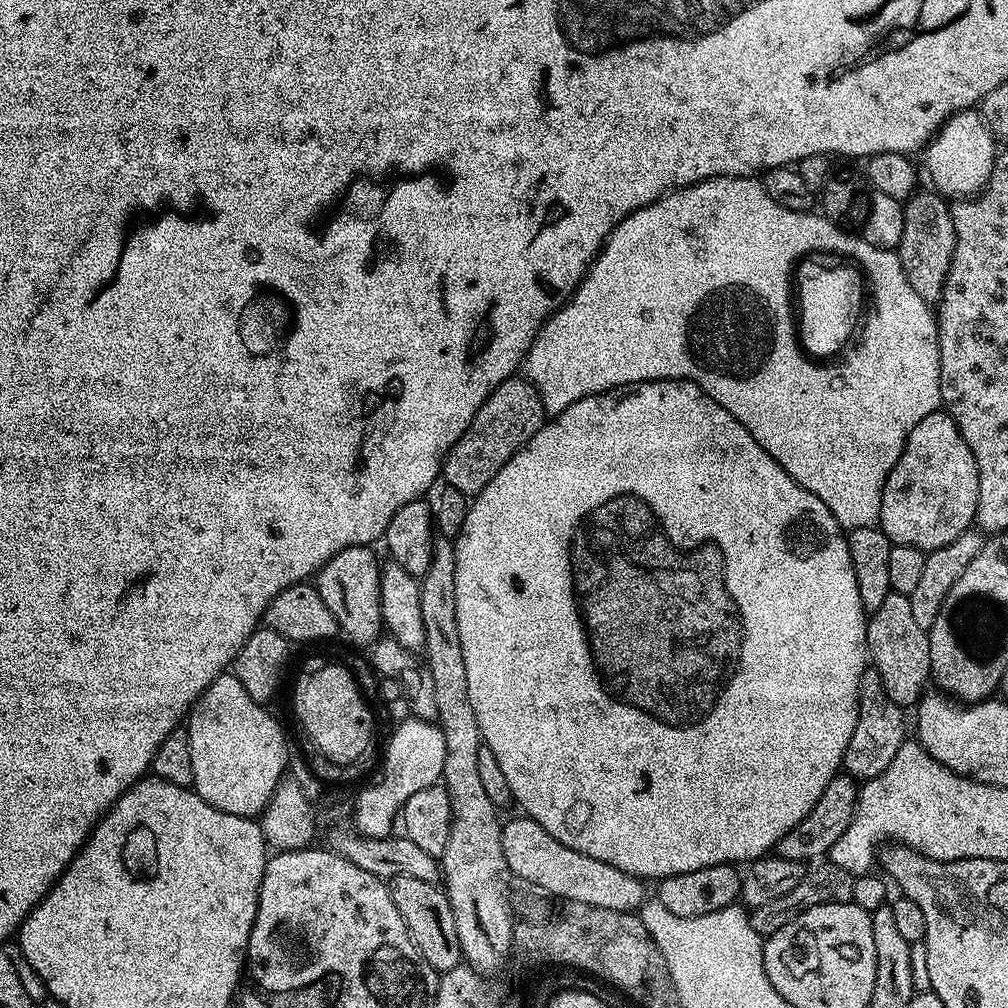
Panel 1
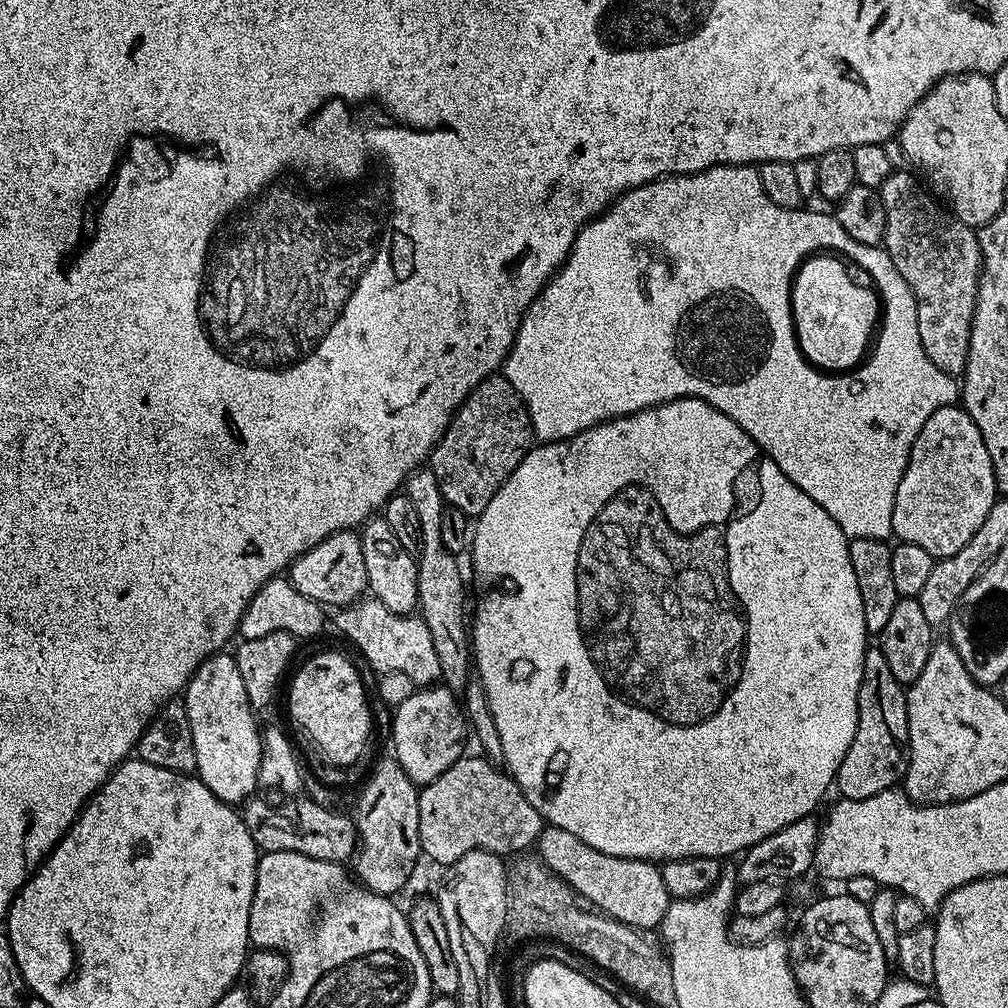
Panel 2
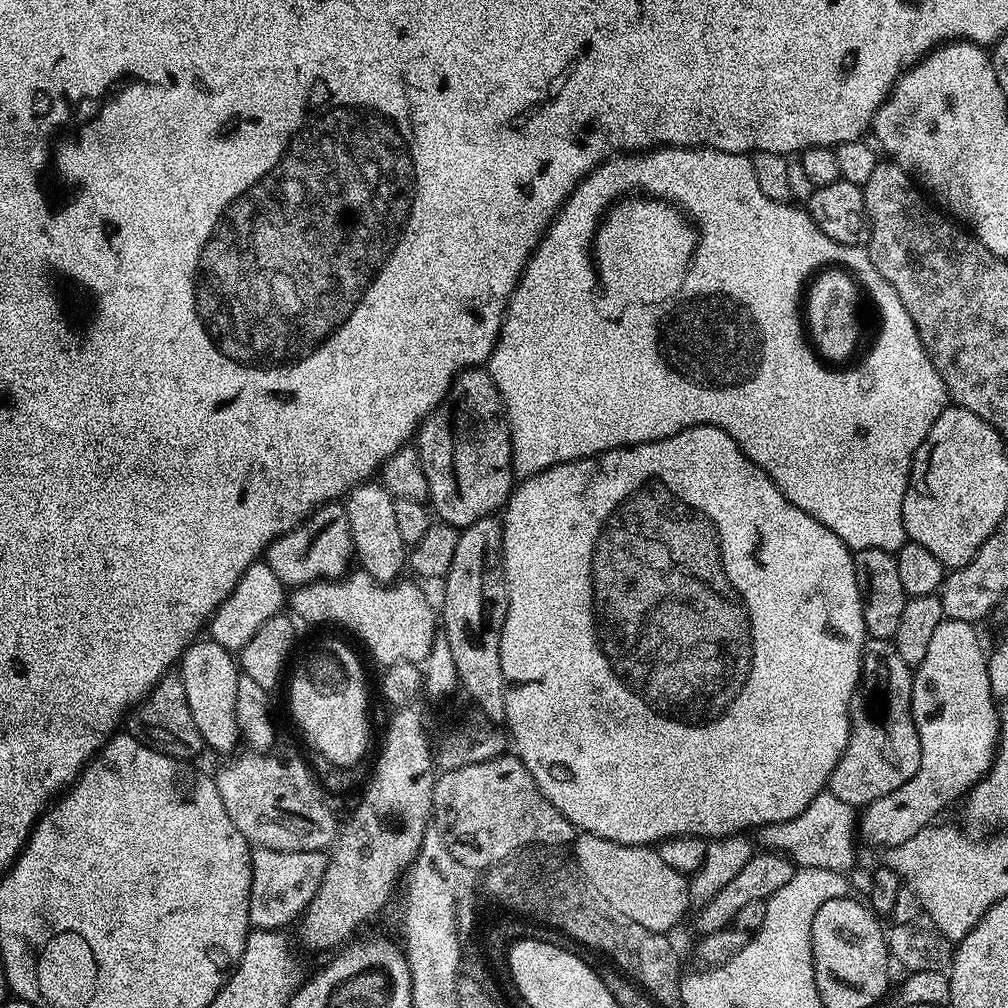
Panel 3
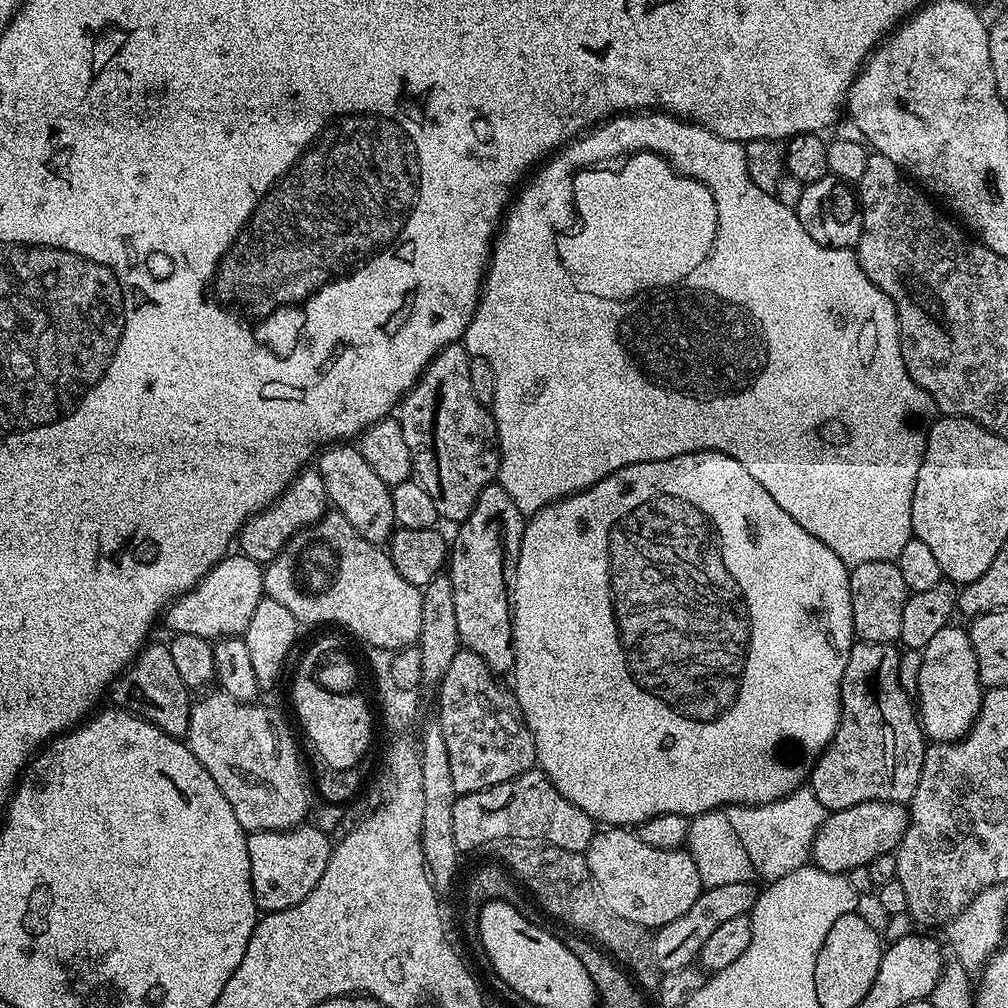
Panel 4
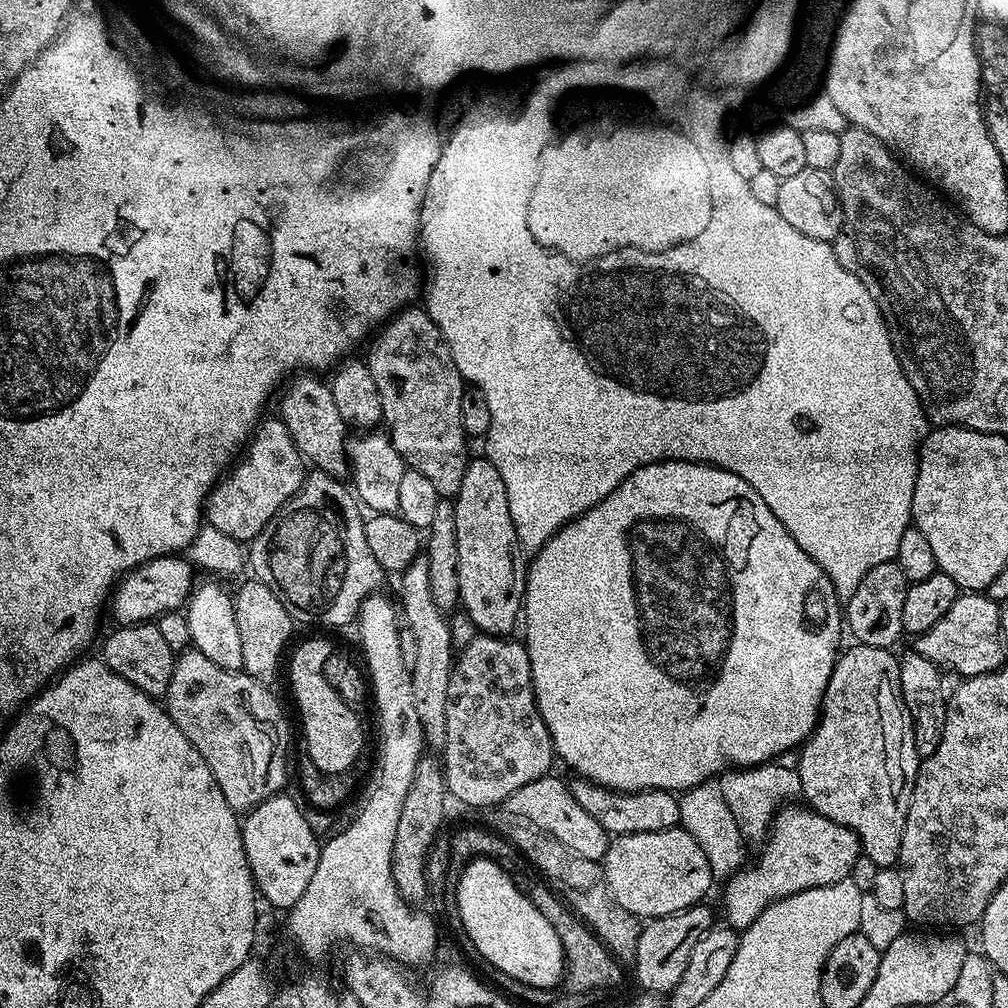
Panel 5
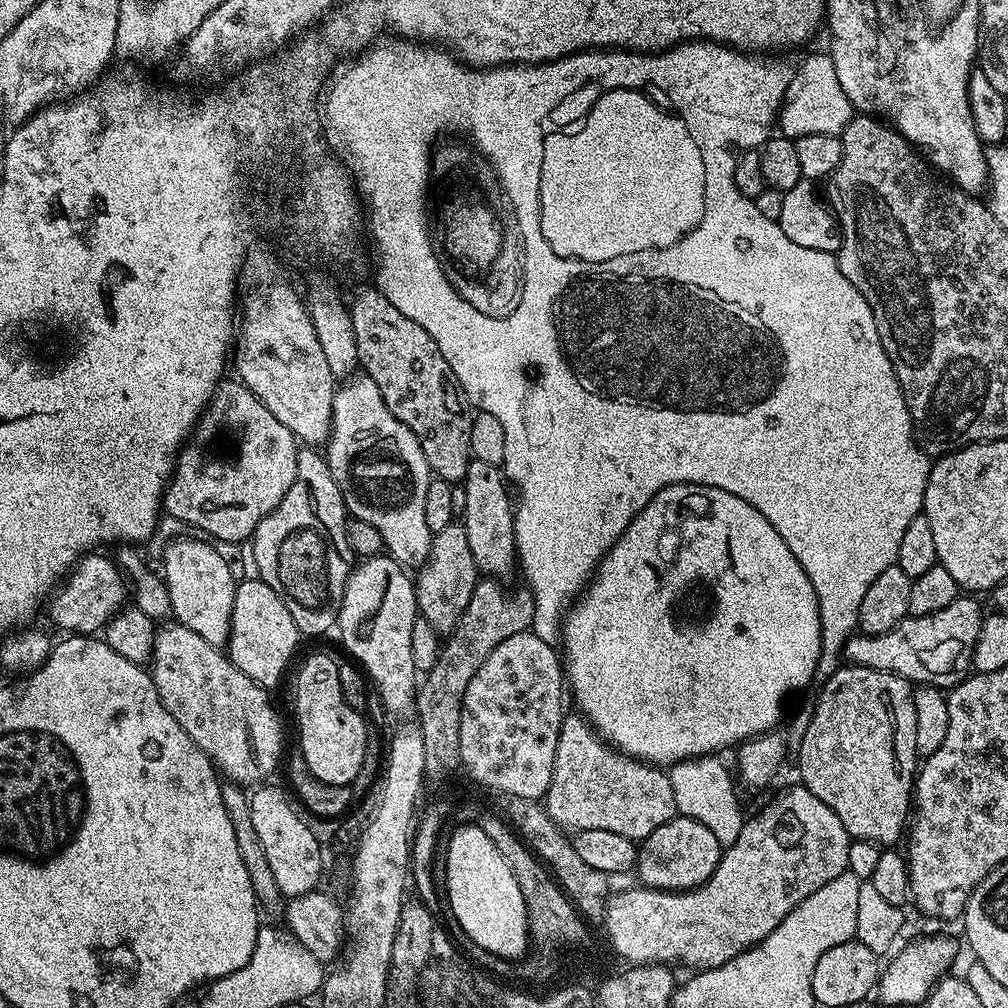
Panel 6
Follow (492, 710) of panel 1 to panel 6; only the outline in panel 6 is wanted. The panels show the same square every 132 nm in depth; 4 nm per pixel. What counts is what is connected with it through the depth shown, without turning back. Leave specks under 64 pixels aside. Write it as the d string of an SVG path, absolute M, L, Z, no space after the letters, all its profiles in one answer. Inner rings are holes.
M671 484L658 490L646 502L644 509L630 522L630 526L612 543L612 549L600 559L586 591L567 609L562 620L562 667L570 696L576 699L585 720L613 748L626 756L657 766L671 766L681 760L719 753L719 748L739 746L745 740L761 736L777 727L784 703L791 692L813 683L816 663L820 661L820 615L818 598L806 570L790 554L790 546L782 542L782 534L770 526L750 502L734 498L726 490L701 484Z

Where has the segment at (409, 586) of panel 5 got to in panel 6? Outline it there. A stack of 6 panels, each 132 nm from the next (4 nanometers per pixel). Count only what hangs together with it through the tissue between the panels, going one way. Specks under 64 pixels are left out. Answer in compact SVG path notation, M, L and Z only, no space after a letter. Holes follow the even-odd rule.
M454 522L446 526L446 530L433 532L428 559L419 572L420 577L417 575L414 580L419 615L428 619L437 633L452 632L458 618L462 618L462 610L466 610L466 602L470 602L470 594L474 594L478 583L474 554L470 554L470 538L466 536L463 523Z

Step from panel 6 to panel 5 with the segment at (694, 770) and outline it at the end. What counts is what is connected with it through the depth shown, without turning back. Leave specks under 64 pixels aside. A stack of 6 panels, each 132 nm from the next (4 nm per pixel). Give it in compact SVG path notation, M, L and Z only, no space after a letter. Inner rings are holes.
M709 782L689 788L679 797L680 822L684 828L702 846L702 854L706 854L706 862L710 862L713 877L727 878L745 867L744 848L746 842L738 830L738 822L734 822L734 814L730 814L730 806L726 806L726 798L722 798L719 783Z

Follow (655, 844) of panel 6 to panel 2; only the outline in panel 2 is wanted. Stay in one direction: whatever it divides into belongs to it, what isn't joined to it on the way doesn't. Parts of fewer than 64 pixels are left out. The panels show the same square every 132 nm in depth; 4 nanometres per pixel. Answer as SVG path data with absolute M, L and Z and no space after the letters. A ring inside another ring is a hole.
M551 826L541 830L534 848L540 851L540 863L558 879L565 880L576 891L577 897L583 898L593 909L637 930L659 929L670 897L659 867L653 861L602 854L602 850L594 850L594 846L586 846L586 842L570 834L570 830Z

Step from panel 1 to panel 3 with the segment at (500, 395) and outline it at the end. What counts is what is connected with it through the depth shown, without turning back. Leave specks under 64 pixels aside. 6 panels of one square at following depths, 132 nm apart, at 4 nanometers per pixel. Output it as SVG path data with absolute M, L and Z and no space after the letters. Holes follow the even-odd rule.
M483 367L467 368L457 375L444 401L424 417L414 447L422 458L422 470L426 470L431 511L443 523L453 524L455 528L463 530L482 518L499 513L508 503L514 487L508 417L504 415L504 403L496 383Z

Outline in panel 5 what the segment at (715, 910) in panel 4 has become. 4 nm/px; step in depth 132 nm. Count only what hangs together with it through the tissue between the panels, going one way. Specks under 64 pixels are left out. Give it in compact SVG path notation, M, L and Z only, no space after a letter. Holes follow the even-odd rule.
M701 902L669 916L649 919L641 927L634 967L636 980L644 987L641 989L645 993L667 994L678 986L678 978L682 978L682 970L686 970L686 958L690 958L694 942L698 942L698 938L705 936L714 926L712 912L706 905Z

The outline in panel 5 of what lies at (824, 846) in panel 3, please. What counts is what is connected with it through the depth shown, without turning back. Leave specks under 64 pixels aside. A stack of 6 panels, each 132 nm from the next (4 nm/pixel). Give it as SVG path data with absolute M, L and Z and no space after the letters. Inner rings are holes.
M769 762L757 764L755 768L729 770L719 777L722 798L726 798L726 806L730 806L730 814L734 814L734 822L738 822L738 830L749 845L760 846L767 840L777 812L785 807L784 796L799 797L802 793L799 771L780 763L784 762Z

